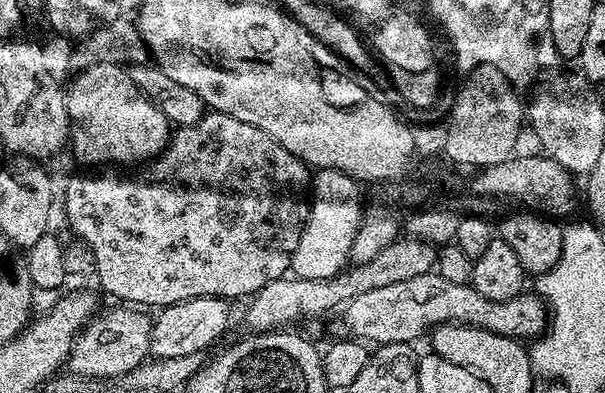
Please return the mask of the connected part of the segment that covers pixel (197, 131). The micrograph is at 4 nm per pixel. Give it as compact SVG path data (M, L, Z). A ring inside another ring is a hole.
M205 111L202 119L194 122L194 126L176 128L171 133L167 148L137 172L140 173L137 174L136 180L132 176L124 176L121 180L116 176L76 176L64 192L64 216L69 224L67 227L84 240L90 246L90 250L94 250L95 279L100 279L101 286L110 295L120 299L117 301L127 302L132 306L149 304L152 310L169 308L171 304L203 296L219 296L229 302L235 302L239 296L255 296L262 290L262 286L281 279L291 269L292 253L296 251L304 222L308 218L310 168L297 156L290 154L290 150L274 142L270 134L258 130L258 126L250 126L250 122L238 122L238 118L230 118L230 114Z

